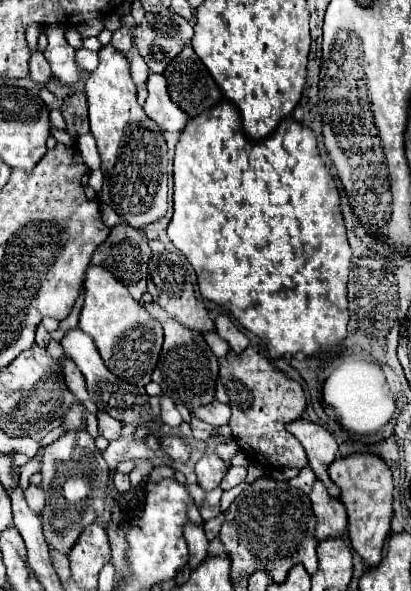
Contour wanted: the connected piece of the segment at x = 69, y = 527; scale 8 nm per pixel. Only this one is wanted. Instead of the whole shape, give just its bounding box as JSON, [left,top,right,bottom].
[40,403,110,553]

